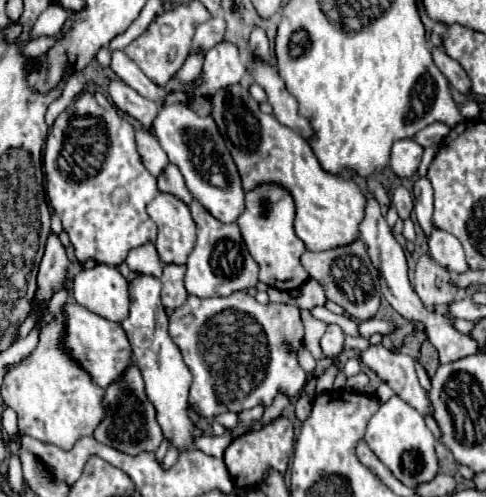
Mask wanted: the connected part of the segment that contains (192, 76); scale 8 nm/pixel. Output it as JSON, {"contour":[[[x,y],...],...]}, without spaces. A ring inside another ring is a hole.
{"contour":[[[202,52],[192,54],[192,56],[184,62],[184,66],[182,66],[182,70],[176,74],[176,78],[178,78],[180,82],[194,82],[194,80],[200,76],[200,72],[202,72],[202,64],[204,64],[204,54],[202,54]]]}

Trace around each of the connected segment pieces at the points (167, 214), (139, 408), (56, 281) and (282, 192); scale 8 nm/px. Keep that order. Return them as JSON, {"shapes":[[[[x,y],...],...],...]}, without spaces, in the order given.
{"shapes":[[[[160,192],[148,204],[148,216],[158,226],[156,250],[160,260],[164,264],[186,264],[196,236],[196,224],[188,206],[176,196]]],[[[134,364],[124,372],[124,376],[118,382],[114,382],[106,388],[104,402],[106,402],[106,418],[94,432],[94,438],[98,442],[108,444],[108,446],[112,446],[120,452],[126,452],[126,454],[138,454],[144,450],[156,452],[156,448],[160,446],[160,442],[164,438],[162,438],[160,424],[156,422],[154,406],[146,398],[142,374]]],[[[50,234],[48,242],[46,242],[44,258],[42,258],[40,270],[38,270],[38,292],[32,300],[32,310],[38,314],[36,326],[40,326],[44,308],[48,306],[54,292],[58,292],[60,288],[66,288],[66,278],[68,278],[66,250],[60,244],[58,236]]],[[[258,184],[254,190],[246,192],[246,208],[238,216],[238,226],[246,242],[248,252],[260,266],[258,280],[266,286],[274,286],[282,292],[300,288],[310,276],[300,264],[302,252],[306,252],[304,242],[294,234],[294,198],[280,184]]]]}

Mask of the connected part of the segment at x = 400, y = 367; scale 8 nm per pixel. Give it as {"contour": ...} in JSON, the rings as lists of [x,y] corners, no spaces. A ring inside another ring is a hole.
{"contour":[[[368,346],[366,350],[356,350],[356,356],[416,412],[422,416],[434,416],[434,406],[426,390],[418,384],[414,360],[408,354],[392,352],[384,346]]]}

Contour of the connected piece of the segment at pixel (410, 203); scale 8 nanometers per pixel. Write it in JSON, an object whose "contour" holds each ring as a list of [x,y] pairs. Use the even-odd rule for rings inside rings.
{"contour":[[[398,186],[398,188],[396,188],[396,192],[394,192],[394,196],[392,196],[392,204],[396,206],[400,220],[410,218],[412,208],[414,208],[414,200],[412,200],[412,194],[410,194],[404,186]]]}

